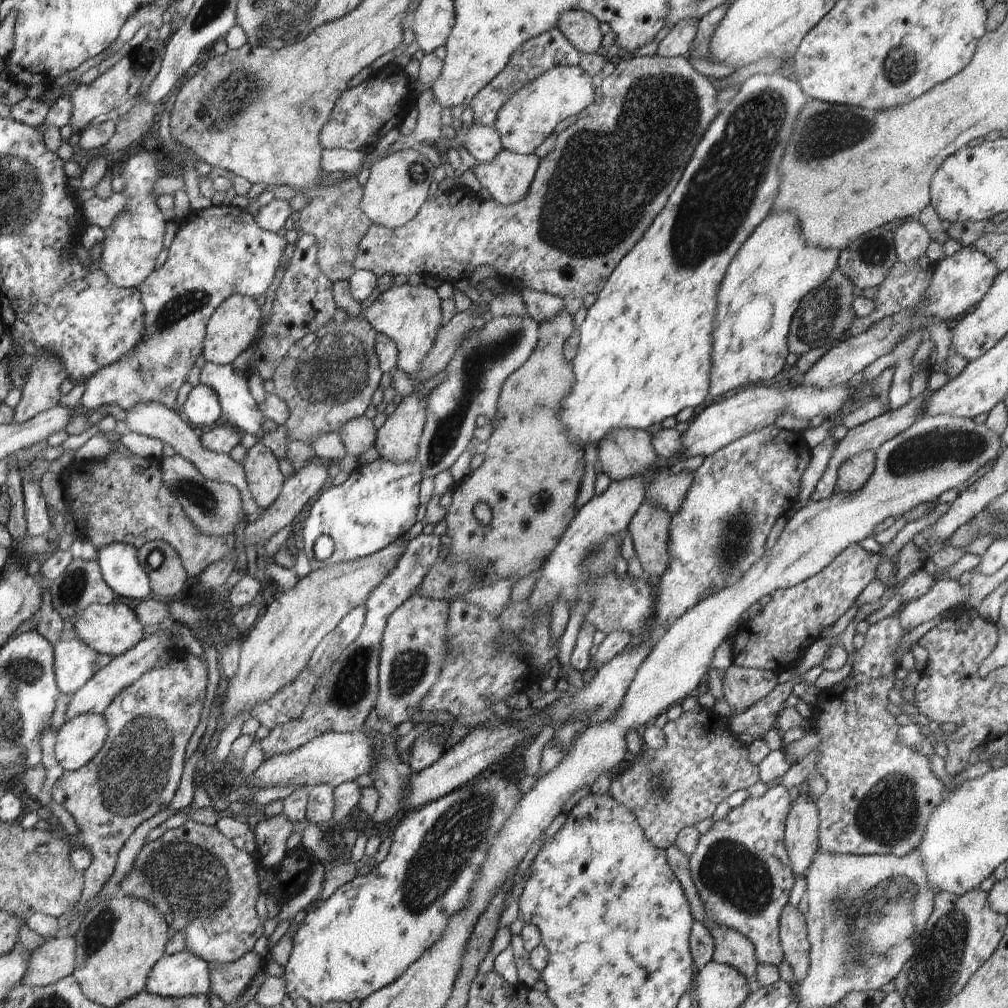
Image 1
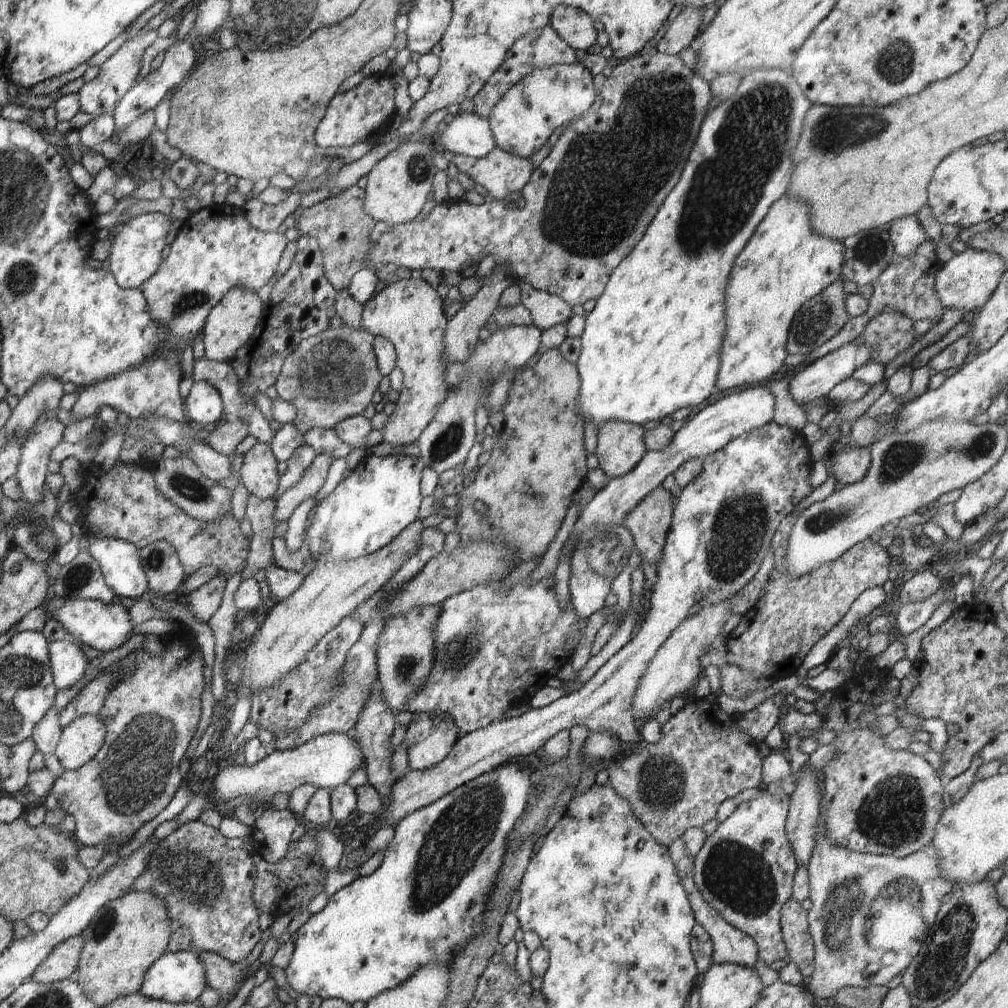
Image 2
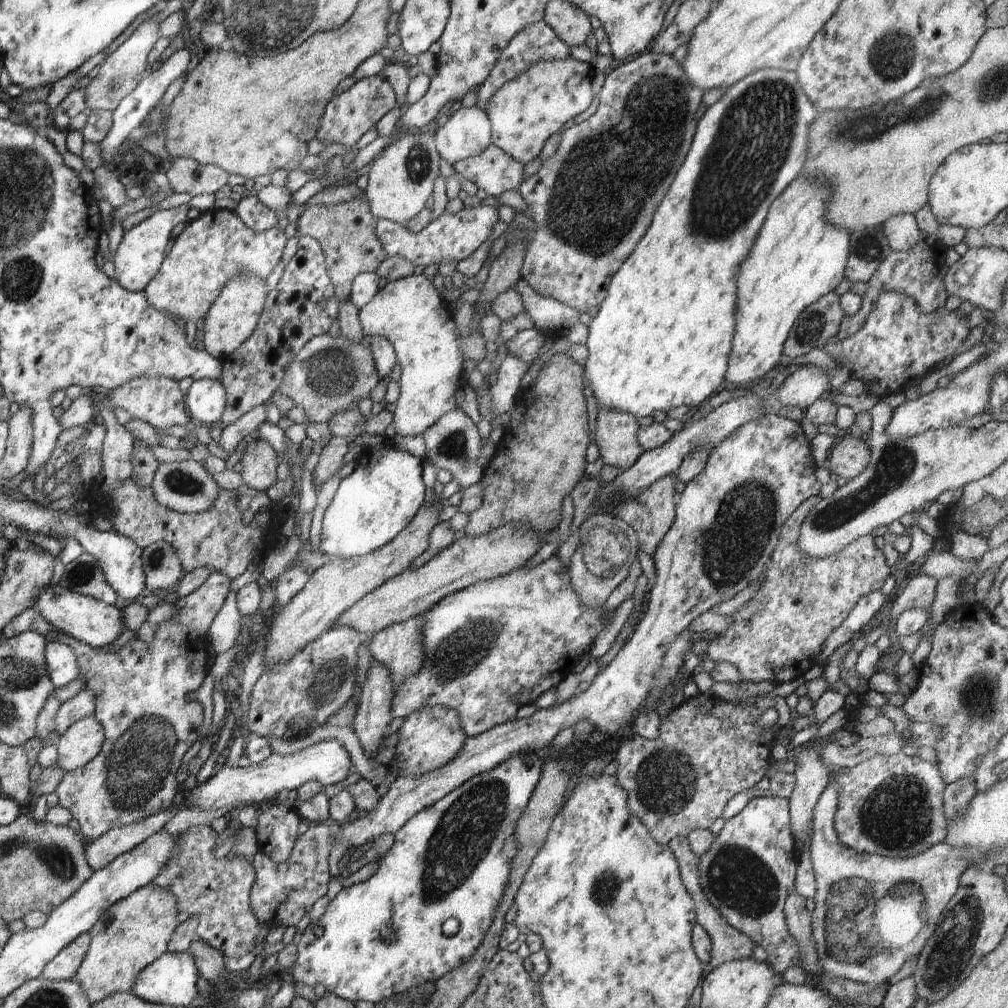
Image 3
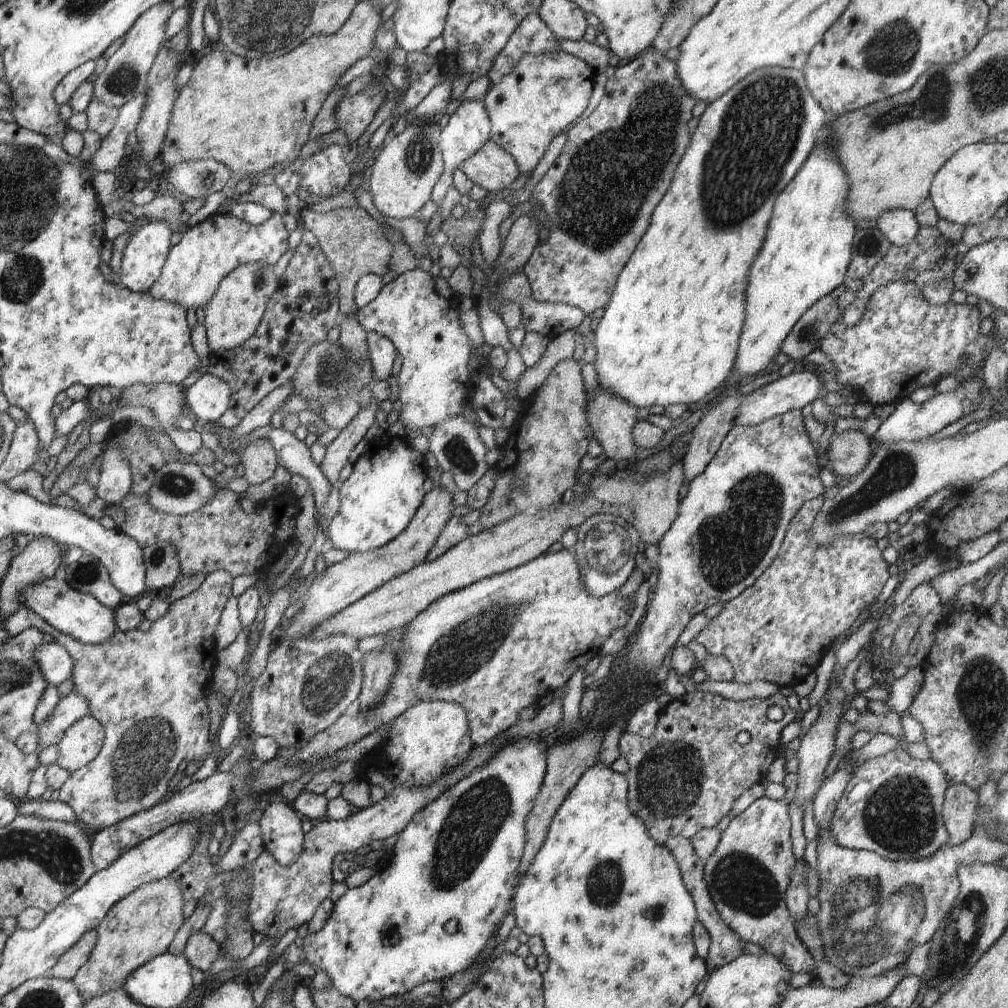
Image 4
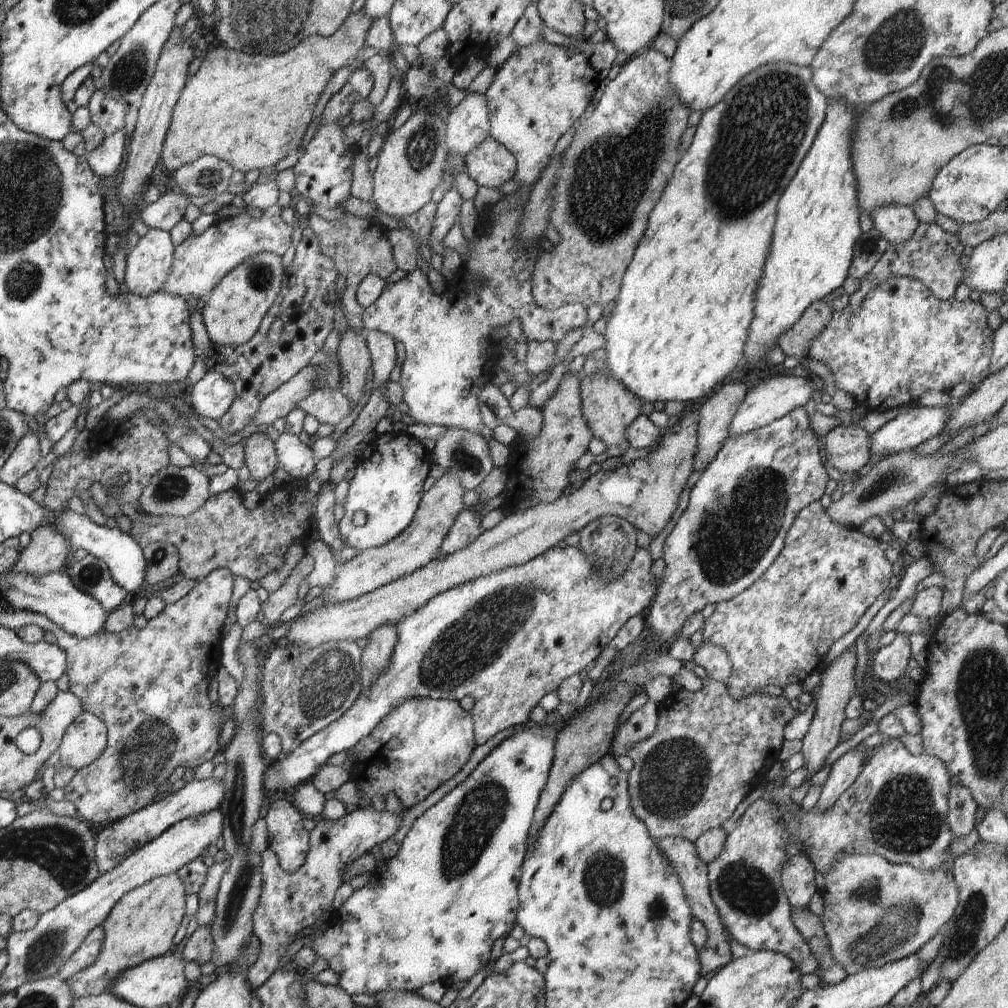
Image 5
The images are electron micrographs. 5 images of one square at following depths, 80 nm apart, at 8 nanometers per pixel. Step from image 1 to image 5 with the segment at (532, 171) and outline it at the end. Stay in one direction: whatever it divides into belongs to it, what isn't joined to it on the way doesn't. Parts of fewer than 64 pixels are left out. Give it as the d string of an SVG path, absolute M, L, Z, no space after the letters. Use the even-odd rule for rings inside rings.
M490 134L465 156L465 164L466 174L475 183L494 189L512 180L517 169L514 155Z

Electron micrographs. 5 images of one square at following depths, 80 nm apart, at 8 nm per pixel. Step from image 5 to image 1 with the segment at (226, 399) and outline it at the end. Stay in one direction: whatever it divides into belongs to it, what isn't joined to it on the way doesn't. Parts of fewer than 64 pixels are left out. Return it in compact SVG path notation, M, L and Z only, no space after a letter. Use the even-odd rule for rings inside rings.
M199 383L192 387L181 414L194 428L219 424L222 416L219 395L213 388Z

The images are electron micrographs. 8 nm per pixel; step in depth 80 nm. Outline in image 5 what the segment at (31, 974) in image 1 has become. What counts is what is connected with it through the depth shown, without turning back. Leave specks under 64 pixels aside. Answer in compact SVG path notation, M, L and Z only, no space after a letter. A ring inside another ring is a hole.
M101 926L92 929L80 948L62 965L57 976L67 981L73 974L92 966L99 957L104 937L105 932Z

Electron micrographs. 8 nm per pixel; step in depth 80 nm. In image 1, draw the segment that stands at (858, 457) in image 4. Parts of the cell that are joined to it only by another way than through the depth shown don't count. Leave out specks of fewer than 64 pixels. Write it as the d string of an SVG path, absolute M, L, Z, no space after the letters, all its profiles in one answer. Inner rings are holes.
M864 451L847 458L838 469L837 486L844 493L861 489L871 477L874 465L874 451Z

